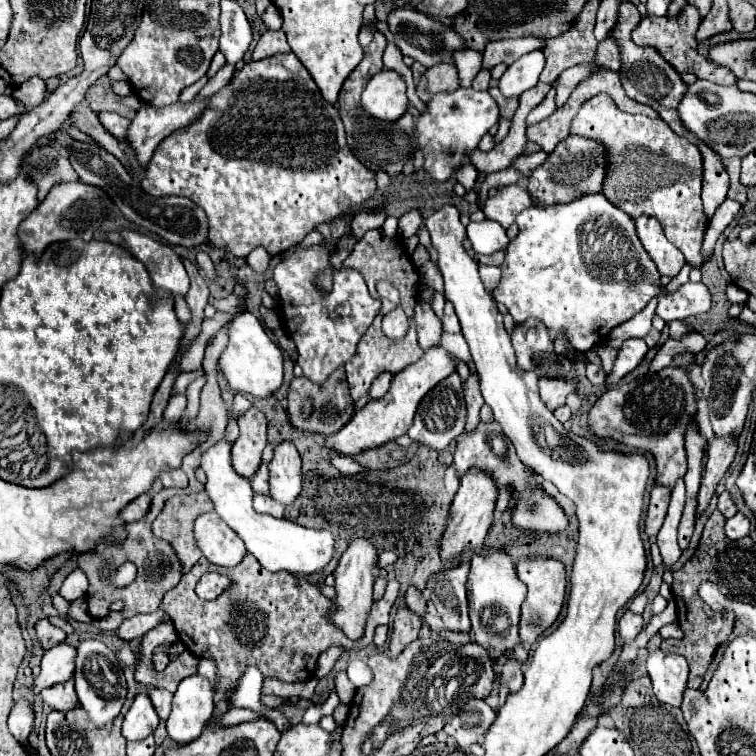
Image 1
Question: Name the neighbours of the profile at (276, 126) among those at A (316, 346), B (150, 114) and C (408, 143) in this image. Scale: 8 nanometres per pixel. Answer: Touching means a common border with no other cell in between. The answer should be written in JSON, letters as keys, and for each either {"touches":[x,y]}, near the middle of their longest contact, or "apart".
{"A":{"touches":[290,247]},"B":{"touches":[176,130]},"C":{"touches":[347,143]}}

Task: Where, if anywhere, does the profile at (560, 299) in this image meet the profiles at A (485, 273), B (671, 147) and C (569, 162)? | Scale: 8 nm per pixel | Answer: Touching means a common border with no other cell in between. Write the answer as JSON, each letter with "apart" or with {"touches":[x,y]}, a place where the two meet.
{"A":{"touches":[499,280]},"B":{"touches":[617,206]},"C":{"touches":[566,202]}}

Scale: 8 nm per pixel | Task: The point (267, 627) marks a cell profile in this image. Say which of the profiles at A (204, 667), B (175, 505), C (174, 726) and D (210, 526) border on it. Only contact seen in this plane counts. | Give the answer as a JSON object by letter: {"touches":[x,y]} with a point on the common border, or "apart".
{"A":{"touches":[215,666]},"B":{"touches":[192,566]},"C":{"touches":[213,700]},"D":{"touches":[223,566]}}

